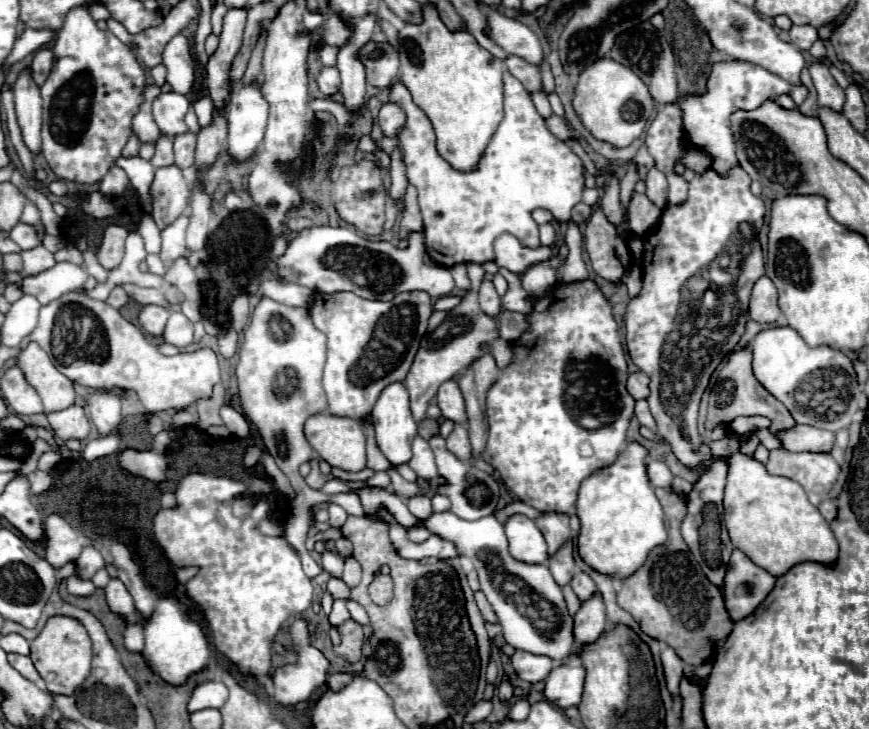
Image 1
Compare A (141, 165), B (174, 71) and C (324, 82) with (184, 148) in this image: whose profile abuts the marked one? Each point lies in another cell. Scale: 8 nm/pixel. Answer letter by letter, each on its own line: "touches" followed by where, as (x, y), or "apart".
A: apart
B: apart
C: apart

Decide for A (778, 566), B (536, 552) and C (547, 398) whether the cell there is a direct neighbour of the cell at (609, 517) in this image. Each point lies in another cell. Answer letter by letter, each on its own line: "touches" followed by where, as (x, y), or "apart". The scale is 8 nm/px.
A: apart
B: apart
C: touches (595, 471)

